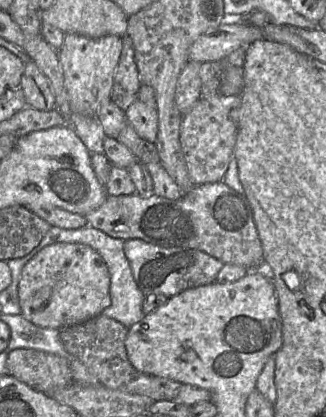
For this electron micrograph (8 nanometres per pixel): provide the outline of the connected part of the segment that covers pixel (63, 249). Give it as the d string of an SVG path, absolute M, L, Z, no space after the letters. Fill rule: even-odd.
M55 243L43 248L22 269L18 283L20 314L41 328L62 329L101 314L111 304L110 274L103 258L90 246L80 243Z

